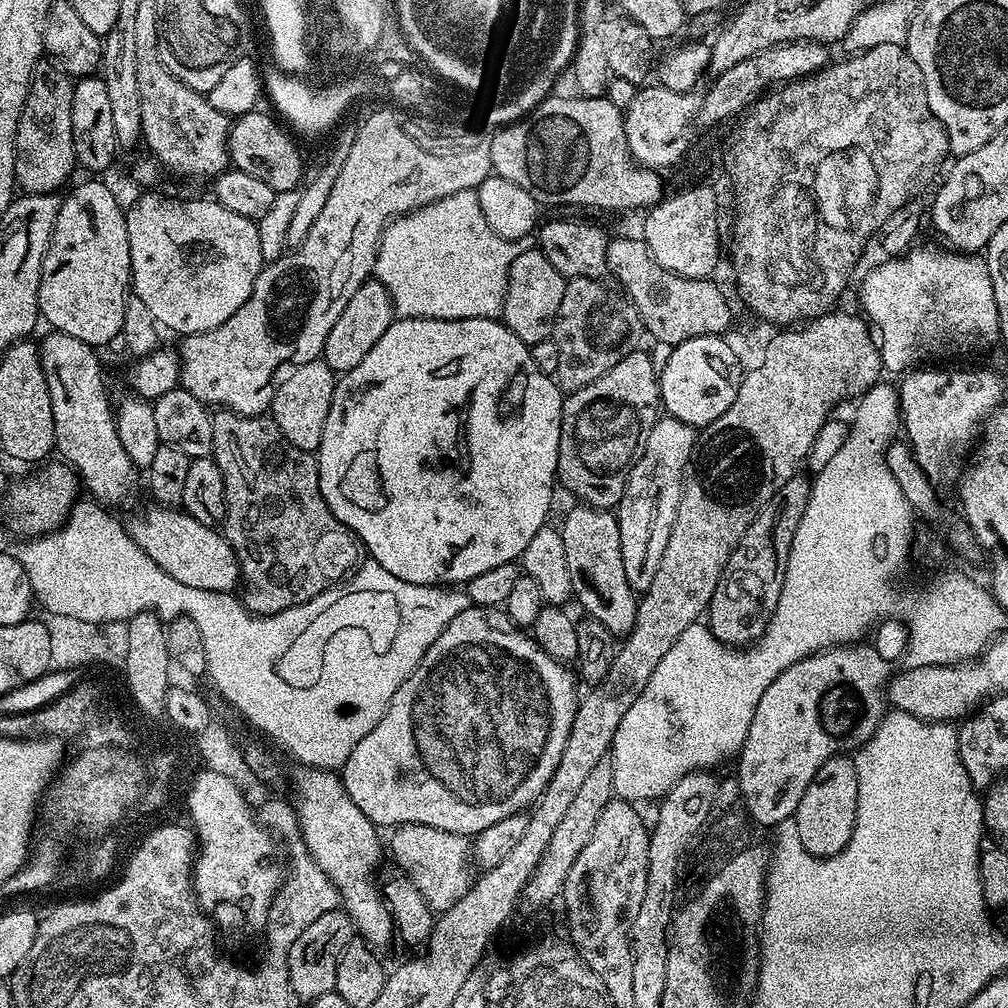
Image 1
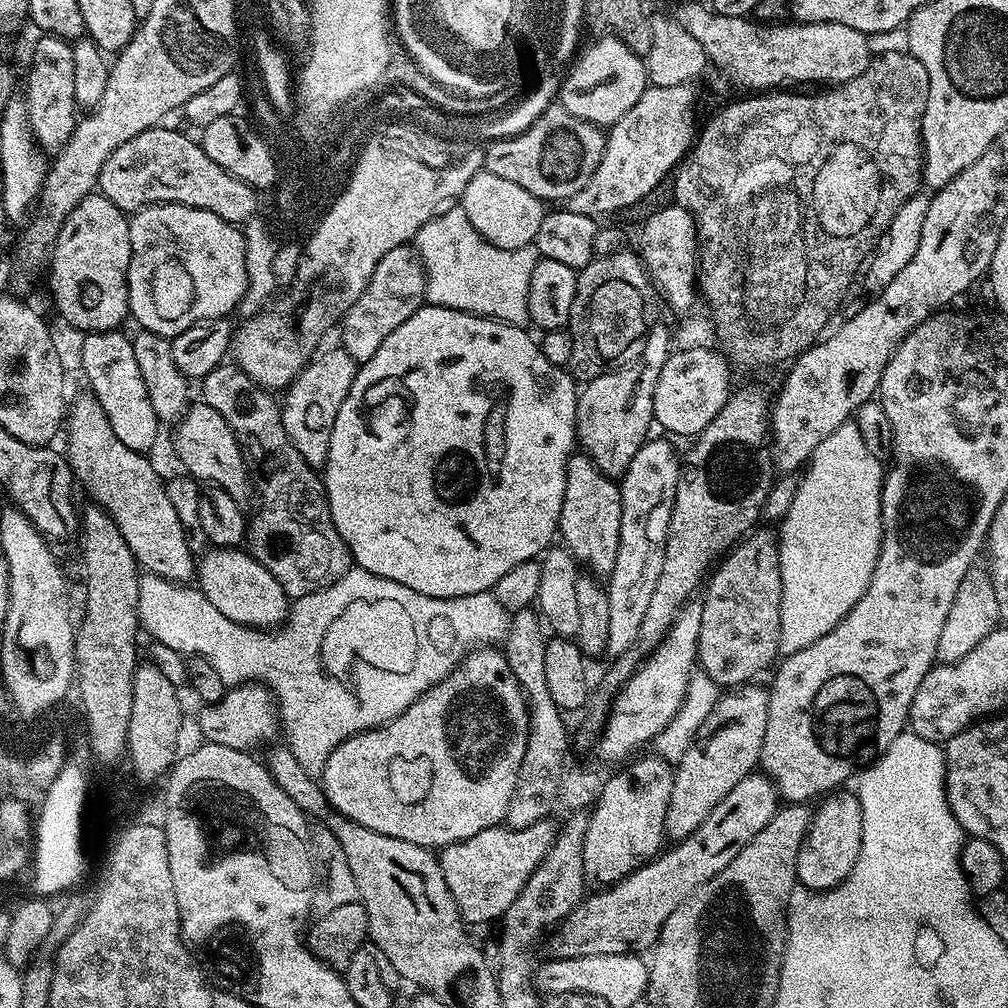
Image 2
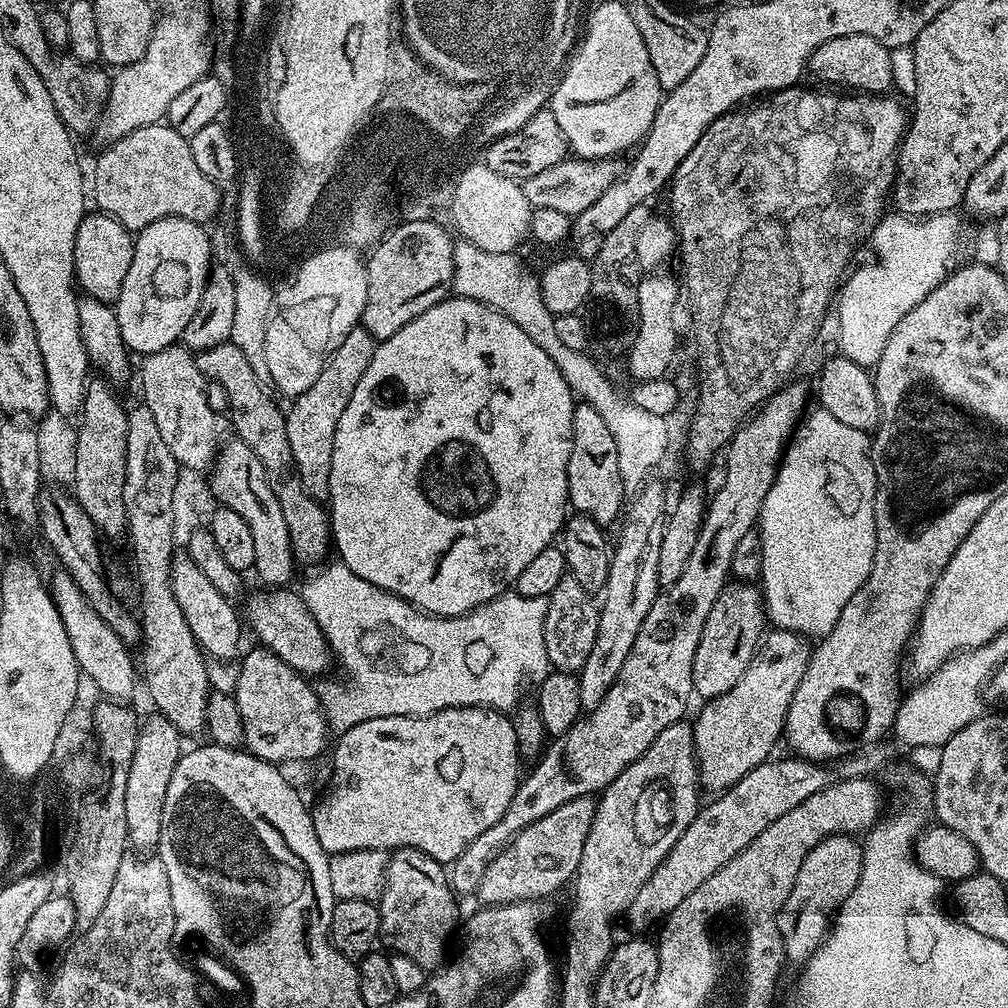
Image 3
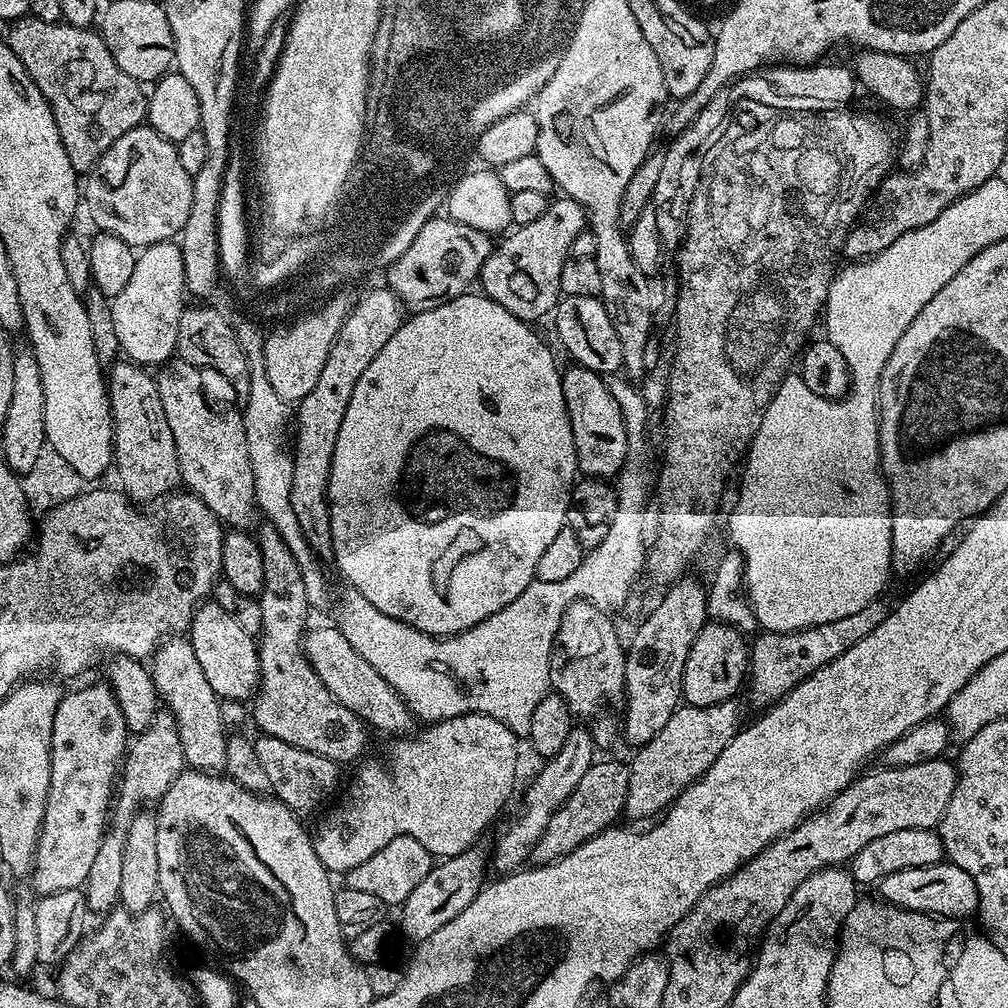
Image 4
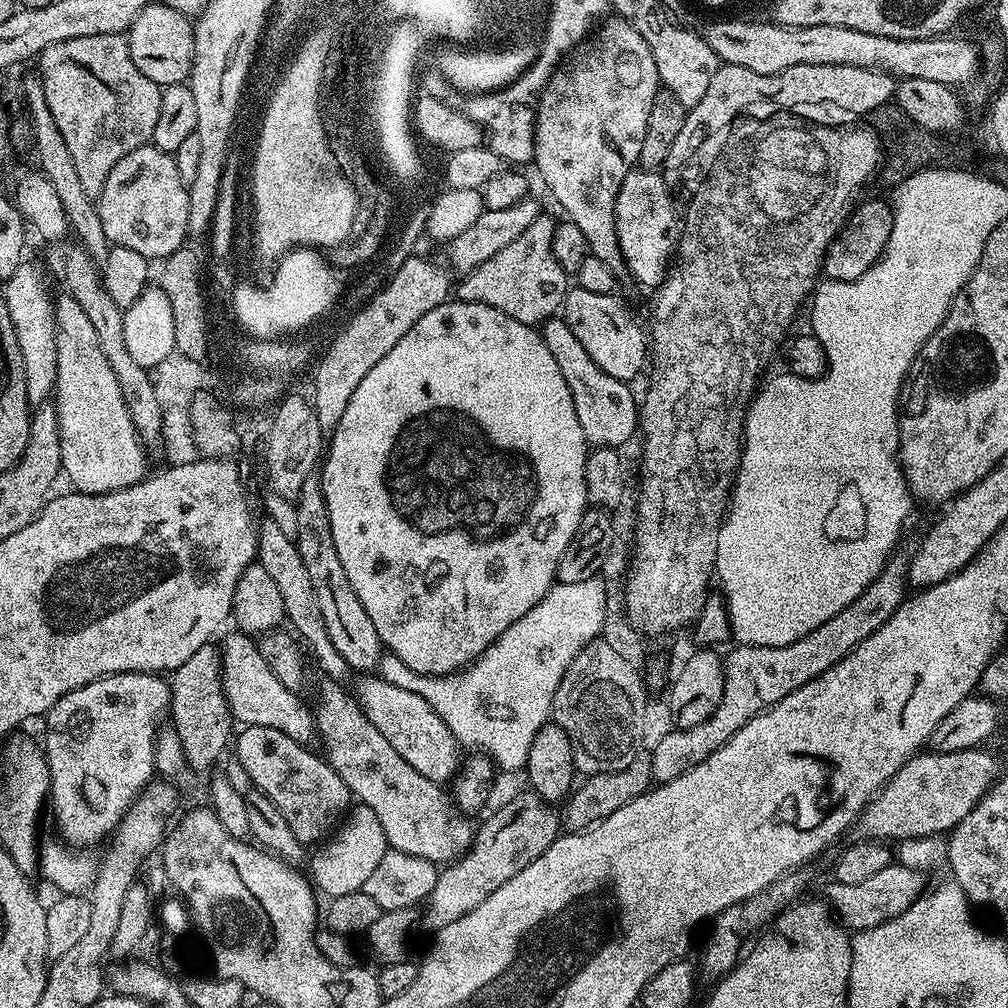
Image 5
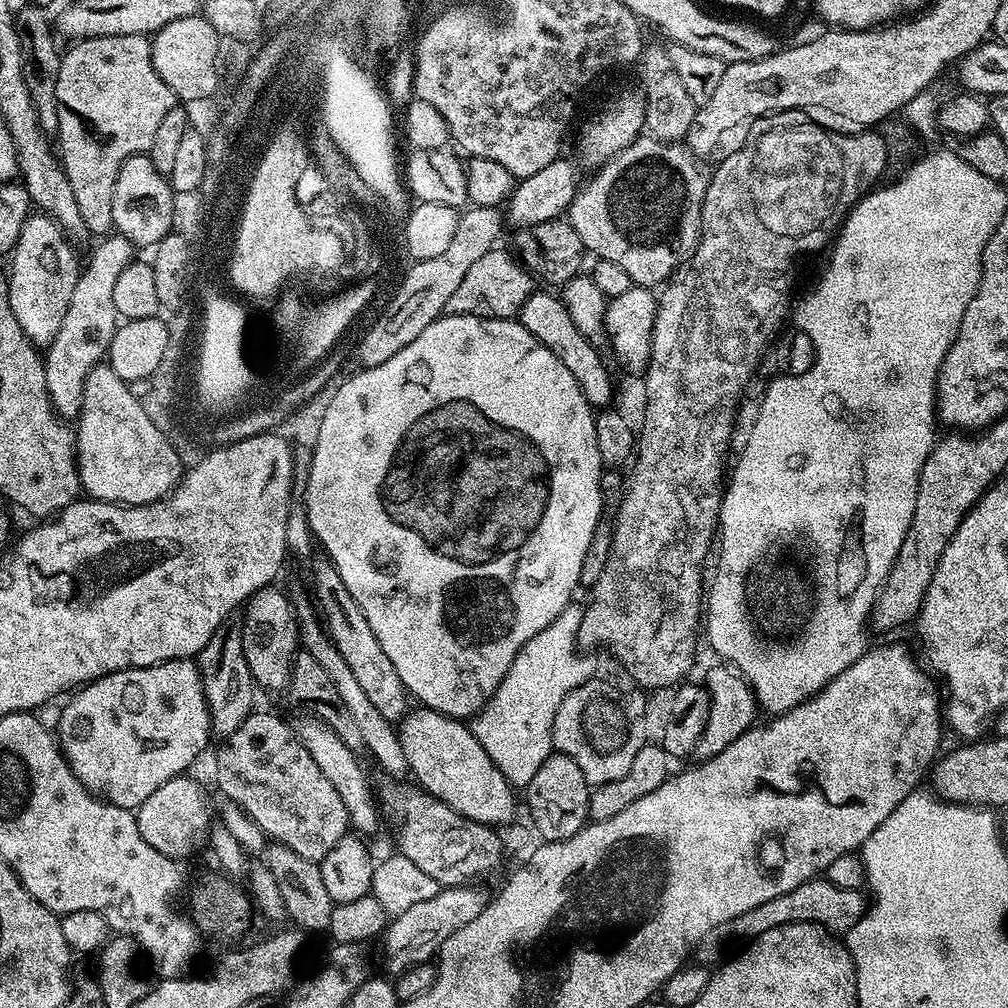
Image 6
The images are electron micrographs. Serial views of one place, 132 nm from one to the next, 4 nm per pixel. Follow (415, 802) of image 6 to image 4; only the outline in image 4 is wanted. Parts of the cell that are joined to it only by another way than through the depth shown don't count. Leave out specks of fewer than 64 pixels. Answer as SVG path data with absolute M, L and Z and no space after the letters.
M271 522L261 523L259 528L264 585L258 597L262 606L262 632L258 637L260 687L251 705L252 716L265 736L325 756L340 766L351 760L359 761L368 744L369 729L363 720L337 702L326 686L322 686L322 678L314 674L314 666L310 666L304 656L310 605L306 598L306 582L302 582L302 570L298 570L294 554L290 554L286 542L282 542L282 534L278 534Z

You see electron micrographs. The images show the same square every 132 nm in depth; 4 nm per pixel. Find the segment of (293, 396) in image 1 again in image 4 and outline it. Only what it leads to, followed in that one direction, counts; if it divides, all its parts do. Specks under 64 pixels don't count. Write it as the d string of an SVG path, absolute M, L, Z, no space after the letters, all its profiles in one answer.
M369 287L361 300L353 303L349 309L344 325L338 330L337 337L330 346L329 357L326 358L318 382L299 400L297 412L295 409L296 452L294 451L292 456L294 482L290 486L290 503L294 505L294 515L298 518L298 526L302 526L302 534L306 534L310 550L320 557L321 561L328 562L333 559L328 483L334 458L334 442L338 442L338 430L342 427L342 418L346 418L346 406L350 406L350 394L354 394L358 378L366 374L366 366L370 366L378 350L382 350L382 346L386 346L386 342L394 338L405 319L405 309L391 288Z

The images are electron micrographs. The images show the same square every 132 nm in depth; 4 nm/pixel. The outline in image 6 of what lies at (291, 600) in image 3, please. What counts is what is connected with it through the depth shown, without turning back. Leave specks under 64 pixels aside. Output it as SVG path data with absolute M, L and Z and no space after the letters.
M420 706L417 709L417 712L416 709L409 711L398 724L408 772L416 775L415 783L474 822L489 826L508 824L515 814L518 797L512 793L515 792L513 785L508 783L502 770L490 762L490 754L482 750L482 742L478 742L471 727L463 720L455 720L429 708Z

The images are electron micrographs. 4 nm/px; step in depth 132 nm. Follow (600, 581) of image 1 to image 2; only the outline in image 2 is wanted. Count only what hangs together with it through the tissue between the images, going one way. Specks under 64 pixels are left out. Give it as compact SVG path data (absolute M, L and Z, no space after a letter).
M573 454L568 458L566 466L566 490L562 498L560 511L560 527L558 536L563 547L567 548L581 565L588 564L587 571L597 578L607 578L612 575L614 562L618 558L618 542L622 530L622 498L620 485L613 477L602 474L592 459L583 454Z

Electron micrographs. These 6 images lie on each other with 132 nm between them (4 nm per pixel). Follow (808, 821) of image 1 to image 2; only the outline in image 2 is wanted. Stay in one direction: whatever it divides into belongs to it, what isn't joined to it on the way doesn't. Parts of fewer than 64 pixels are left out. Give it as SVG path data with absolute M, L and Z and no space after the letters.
M848 790L833 791L815 805L808 832L798 850L796 878L809 891L836 888L854 870L854 862L858 862L862 850L862 806L859 795L851 796L844 791Z

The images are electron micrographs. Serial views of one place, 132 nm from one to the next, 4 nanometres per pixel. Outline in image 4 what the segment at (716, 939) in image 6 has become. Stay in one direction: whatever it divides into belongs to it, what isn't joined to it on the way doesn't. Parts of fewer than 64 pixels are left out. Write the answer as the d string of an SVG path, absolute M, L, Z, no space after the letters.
M950 862L903 868L898 874L890 874L885 880L879 881L879 888L881 894L885 896L881 897L891 907L903 908L906 912L923 912L926 916L934 916L946 920L967 921L969 919L967 916L975 917L977 915L980 906L978 902L978 890L974 886L970 874L966 874L966 870L962 870L962 866L954 866Z

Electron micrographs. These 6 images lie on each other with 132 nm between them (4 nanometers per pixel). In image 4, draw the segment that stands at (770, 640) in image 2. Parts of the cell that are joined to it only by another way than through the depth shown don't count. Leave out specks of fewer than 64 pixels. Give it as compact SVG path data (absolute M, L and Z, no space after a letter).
M705 624L698 638L694 638L694 646L690 646L690 654L686 658L682 678L682 700L685 705L709 708L733 699L739 688L741 691L749 675L749 645L746 640L744 644L744 640L740 631L728 624Z

